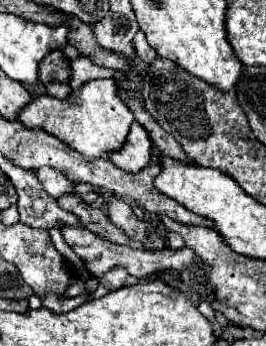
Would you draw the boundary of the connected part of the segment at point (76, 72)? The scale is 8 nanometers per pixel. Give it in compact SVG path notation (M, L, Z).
M78 57L72 61L72 79L70 87L78 91L82 83L88 83L90 79L113 78L114 70L100 67L92 61L92 57Z

